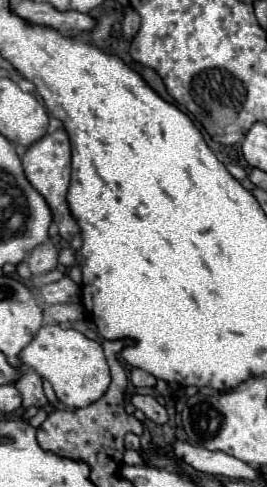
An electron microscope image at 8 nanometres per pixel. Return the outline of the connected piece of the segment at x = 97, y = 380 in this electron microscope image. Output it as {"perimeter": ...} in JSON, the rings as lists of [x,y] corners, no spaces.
{"perimeter":[[[45,323],[37,331],[35,339],[21,351],[21,363],[47,379],[53,385],[57,399],[71,409],[87,407],[89,403],[101,399],[111,381],[101,345],[75,329],[61,329],[57,323]]]}

